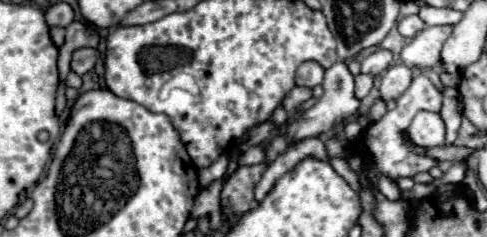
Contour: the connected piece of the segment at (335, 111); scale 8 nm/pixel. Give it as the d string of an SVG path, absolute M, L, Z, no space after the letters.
M335 62L331 68L325 70L323 88L325 88L325 92L319 98L317 106L305 110L305 114L289 126L287 136L277 136L277 138L271 140L271 144L267 146L267 156L265 156L267 162L273 162L277 154L285 152L287 144L291 144L295 140L303 140L303 138L313 138L313 136L317 136L321 132L333 130L337 124L343 124L347 118L351 118L351 116L355 116L359 112L359 100L353 96L353 76L349 74L345 62Z

